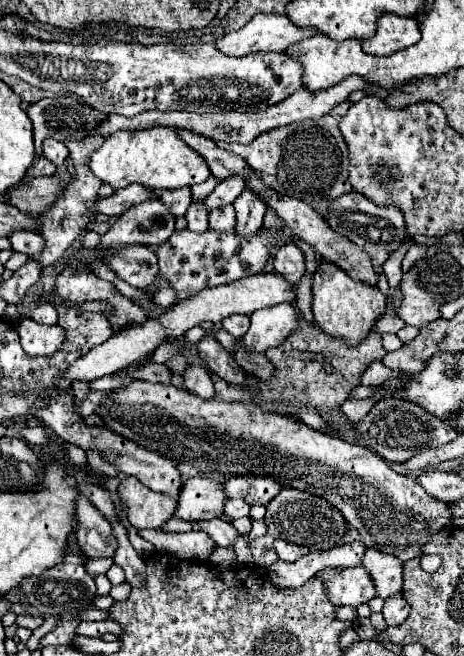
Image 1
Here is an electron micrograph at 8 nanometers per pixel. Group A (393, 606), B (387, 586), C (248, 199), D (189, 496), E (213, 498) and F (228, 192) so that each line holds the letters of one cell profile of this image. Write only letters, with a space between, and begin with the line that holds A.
A
B
C
D E
F

